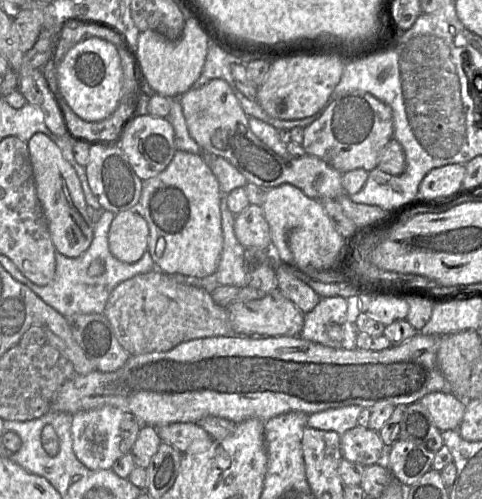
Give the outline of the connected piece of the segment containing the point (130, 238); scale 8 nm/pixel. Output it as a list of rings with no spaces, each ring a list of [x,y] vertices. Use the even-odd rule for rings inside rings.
[[[137,210],[115,214],[109,230],[109,249],[119,261],[139,261],[148,250],[149,227]]]

